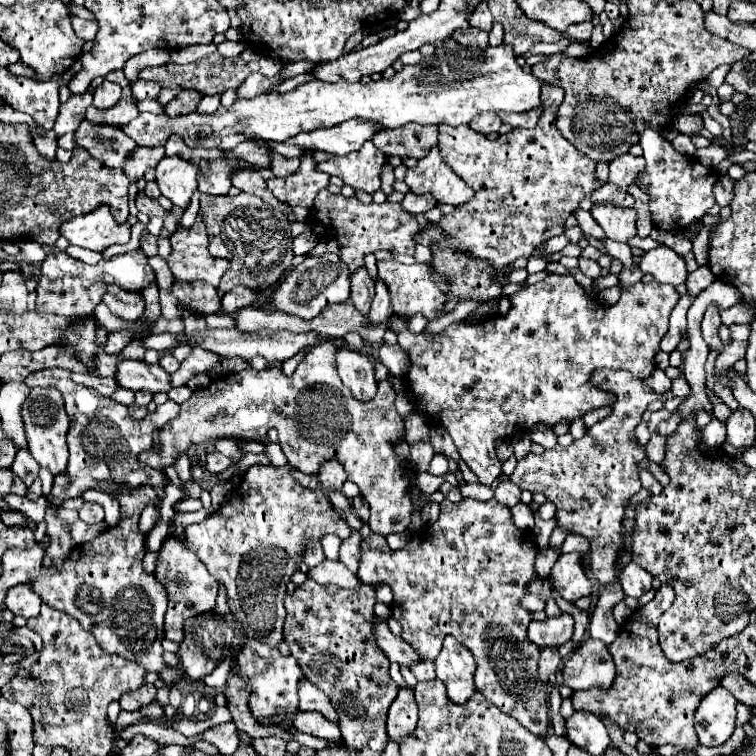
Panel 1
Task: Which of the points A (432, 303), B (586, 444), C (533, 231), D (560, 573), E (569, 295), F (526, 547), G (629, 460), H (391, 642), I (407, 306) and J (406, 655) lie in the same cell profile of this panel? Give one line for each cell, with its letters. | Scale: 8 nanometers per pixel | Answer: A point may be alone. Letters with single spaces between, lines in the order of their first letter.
A I
B G
C
D
E
F
H J

